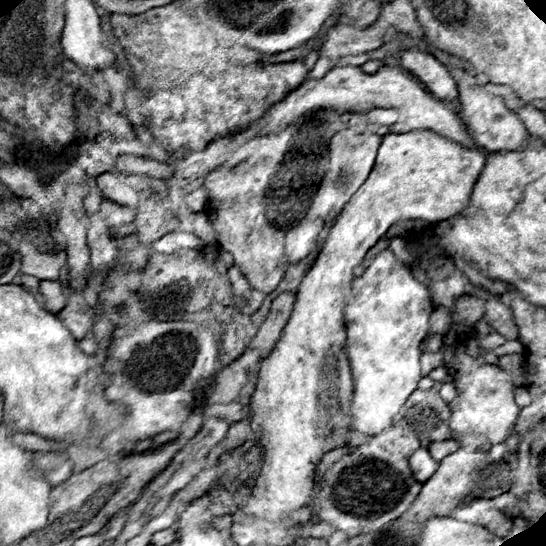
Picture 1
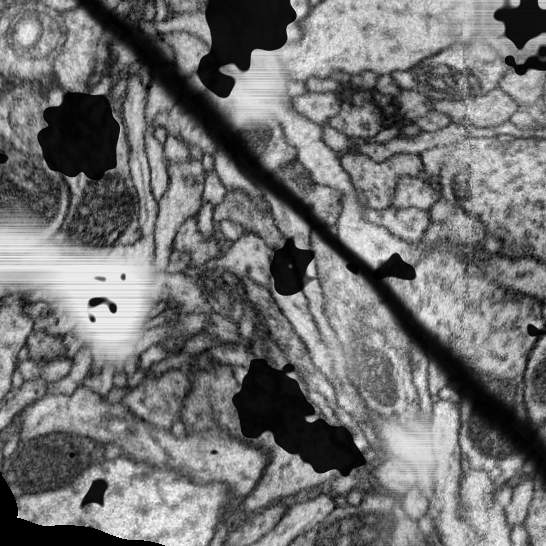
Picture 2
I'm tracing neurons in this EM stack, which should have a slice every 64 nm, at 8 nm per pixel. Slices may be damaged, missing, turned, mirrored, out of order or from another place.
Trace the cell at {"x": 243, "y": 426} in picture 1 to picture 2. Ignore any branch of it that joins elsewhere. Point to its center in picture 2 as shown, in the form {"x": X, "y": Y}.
{"x": 205, "y": 215}

